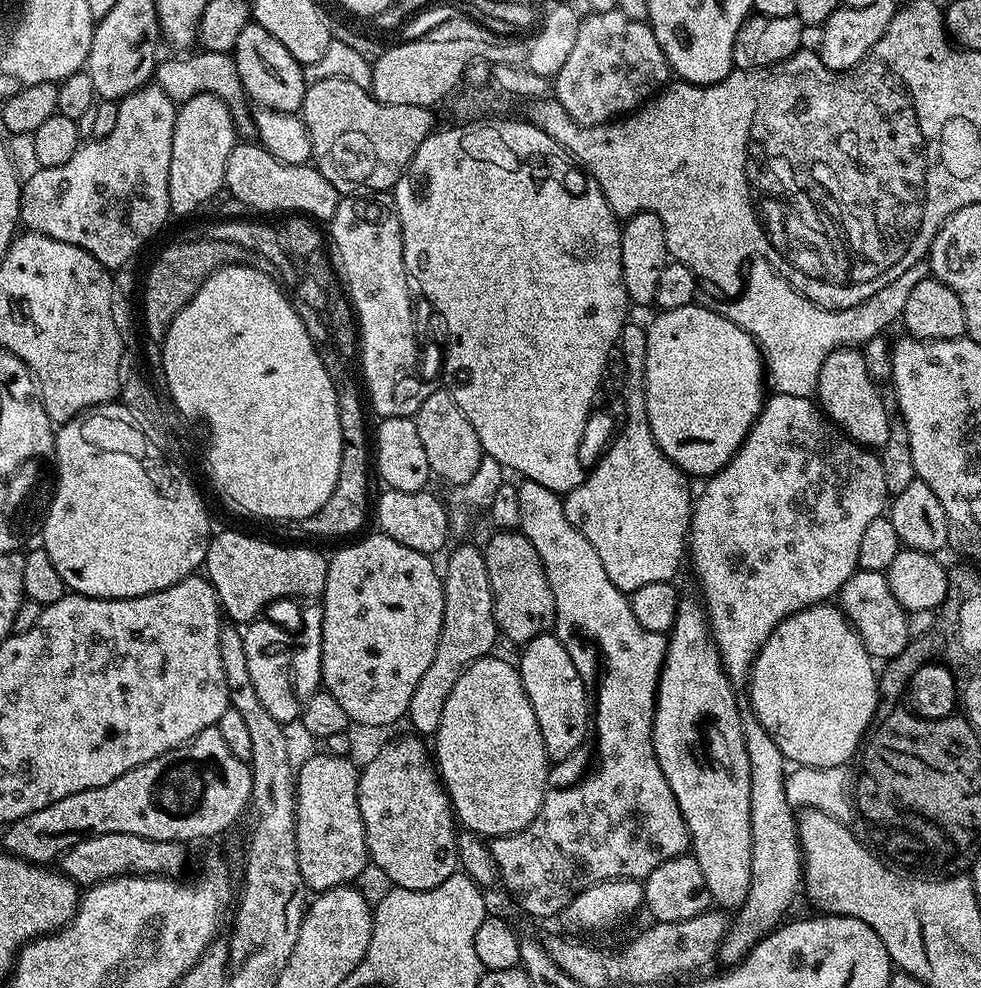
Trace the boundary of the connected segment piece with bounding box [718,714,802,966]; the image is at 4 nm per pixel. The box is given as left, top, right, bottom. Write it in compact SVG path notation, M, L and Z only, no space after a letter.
M748 714L743 717L744 719L744 741L746 742L746 758L750 758L750 890L746 894L746 902L735 913L734 919L728 925L728 932L722 938L720 943L720 950L718 953L719 963L724 963L724 966L731 966L738 964L742 958L746 958L746 954L758 943L763 936L767 936L769 932L773 931L789 915L788 907L796 900L796 895L799 897L802 892L802 853L800 850L800 830L798 827L798 816L794 811L791 802L786 798L786 782L784 777L786 775L786 761L782 750L778 750L778 746L774 742L774 738L770 738L770 734L767 730L760 725L759 720L755 715Z

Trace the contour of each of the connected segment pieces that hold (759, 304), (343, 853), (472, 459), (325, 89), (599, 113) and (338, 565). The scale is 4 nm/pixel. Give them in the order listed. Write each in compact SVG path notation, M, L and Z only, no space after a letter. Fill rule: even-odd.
M756 258L747 265L746 279L739 296L729 299L722 314L730 322L742 326L746 334L756 339L766 369L766 380L782 394L811 397L822 364L837 348L863 346L868 340L887 333L892 323L899 321L910 298L910 290L918 282L929 279L930 269L924 260L914 262L906 274L882 286L878 294L866 298L858 306L849 308L820 308L806 298L786 278L779 276L768 261Z
M319 754L320 756L312 756L304 765L299 765L298 771L295 773L296 778L296 850L298 854L298 870L302 874L305 885L309 889L313 888L313 893L319 894L337 888L343 884L352 884L356 882L362 870L370 863L368 855L368 847L366 846L366 834L364 833L364 823L362 822L362 814L358 810L358 794L356 787L360 781L360 773L357 765L352 765L353 762L346 756L329 756L327 754Z
M434 390L424 399L422 406L418 406L414 419L432 476L441 476L448 484L468 484L470 478L480 471L480 463L484 461L486 453L478 442L478 434L474 434L474 426L470 426L470 418L458 410L458 402L454 402L447 390Z
M322 78L308 84L304 90L302 119L312 139L314 167L339 189L343 189L344 184L364 184L367 180L369 193L395 189L398 178L407 173L408 164L414 158L418 146L422 146L422 142L434 130L432 114L432 108L378 102L369 89L354 86L354 82L346 78Z
M619 10L592 12L581 19L578 39L554 77L556 99L582 126L607 124L636 111L669 83L670 69L647 22L634 22Z
M375 534L376 536L368 536L365 540L357 539L355 542L357 544L352 544L349 548L344 548L341 552L336 552L333 556L330 556L328 560L328 573L326 574L326 586L322 593L322 607L320 608L320 613L322 614L322 634L320 635L320 641L322 642L322 666L320 667L320 678L322 681L323 691L329 692L332 697L335 698L342 706L342 710L346 710L349 721L353 725L365 724L368 728L384 728L387 724L392 724L395 720L404 720L408 714L408 707L410 706L410 698L414 698L414 690L418 687L418 681L422 679L422 674L426 674L426 669L430 667L430 662L434 662L434 650L438 650L438 642L440 641L440 635L442 634L442 618L444 617L444 582L441 573L438 568L432 565L434 562L432 556L424 556L418 550L410 550L410 546L402 546L402 542L394 542L394 538L383 534Z

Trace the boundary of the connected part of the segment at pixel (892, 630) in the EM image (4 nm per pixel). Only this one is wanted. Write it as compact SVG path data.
M856 571L840 588L838 607L860 635L860 641L866 646L869 656L877 661L887 662L907 647L910 639L909 613L905 612L898 598L894 598L894 590L890 590L890 582L885 573Z

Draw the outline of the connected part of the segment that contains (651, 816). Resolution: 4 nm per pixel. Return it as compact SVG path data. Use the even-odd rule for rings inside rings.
M521 479L518 484L518 518L518 530L528 539L530 546L538 550L538 558L542 558L550 590L554 594L554 635L562 642L562 646L566 646L575 667L590 662L598 665L594 681L594 707L600 711L600 720L590 720L598 722L598 726L590 728L600 728L600 738L604 738L598 740L602 742L598 748L593 748L596 756L598 752L602 752L602 760L582 746L565 760L555 761L548 773L548 789L540 813L534 818L534 822L509 836L495 837L490 844L492 857L500 871L500 884L512 891L513 898L530 915L556 918L580 892L604 880L643 881L644 877L658 870L662 862L670 862L670 858L685 855L689 851L690 841L682 810L678 810L678 802L670 790L670 782L666 782L662 766L658 766L658 758L652 745L652 720L646 714L650 708L648 698L656 696L660 671L667 654L668 641L665 633L651 632L638 626L631 599L625 592L618 590L614 582L610 582L594 546L590 546L590 542L582 538L570 518L566 518L561 493L546 490L546 486L538 486L538 482L533 480ZM640 684L646 684L646 688L638 690L636 694L636 686ZM620 716L624 716L624 720L628 720L630 724L620 726L620 722L616 722ZM620 730L624 730L626 738L630 738L624 742L624 746L620 740L616 740L620 738ZM604 748L614 750L612 758L606 756L608 752L604 752ZM620 748L626 748L624 762L620 760L622 754L616 752Z

